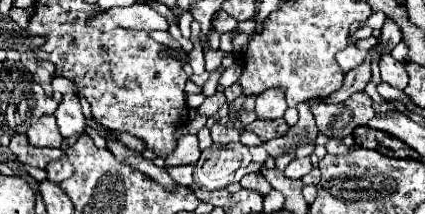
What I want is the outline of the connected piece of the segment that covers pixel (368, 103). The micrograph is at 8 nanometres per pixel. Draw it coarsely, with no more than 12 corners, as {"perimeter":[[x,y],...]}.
{"perimeter":[[354,93],[344,103],[314,103],[316,125],[344,139],[374,117],[372,97]]}

